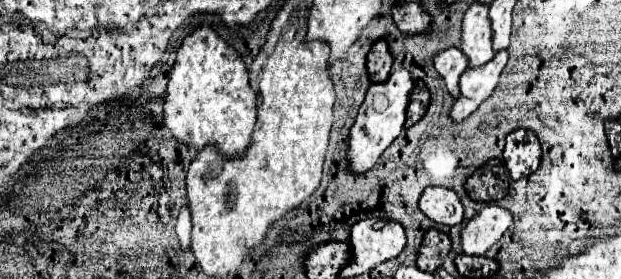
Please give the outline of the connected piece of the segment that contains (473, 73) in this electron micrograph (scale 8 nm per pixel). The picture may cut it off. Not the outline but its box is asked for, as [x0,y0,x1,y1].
[451,50,507,124]

